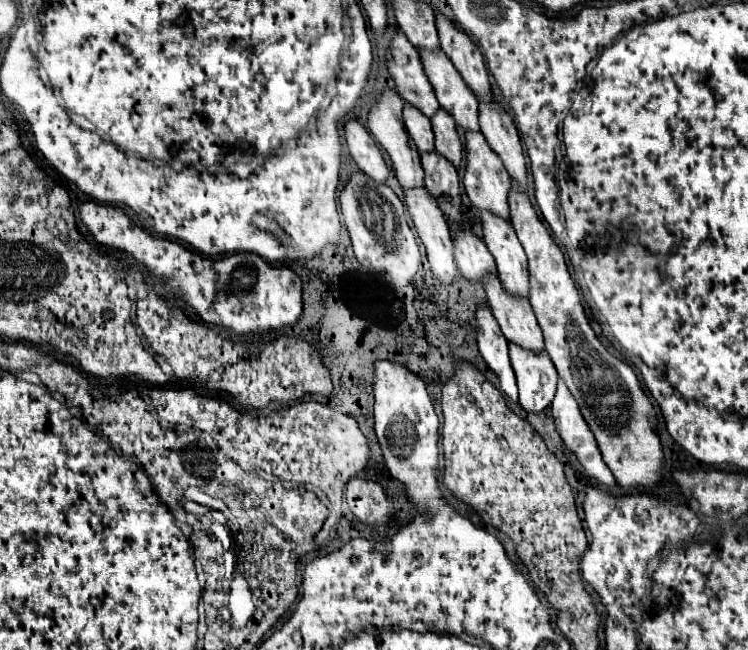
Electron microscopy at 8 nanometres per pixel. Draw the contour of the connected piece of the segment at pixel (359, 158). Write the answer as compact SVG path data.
M349 119L345 123L345 139L357 167L363 173L367 173L373 181L385 181L389 175L389 169L383 161L381 149L371 137L371 133L357 119Z

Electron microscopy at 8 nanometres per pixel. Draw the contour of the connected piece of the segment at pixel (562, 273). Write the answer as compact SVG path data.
M517 185L509 189L509 217L529 257L529 303L545 333L545 349L595 433L603 461L621 489L633 491L641 487L655 491L663 481L663 449L657 437L657 413L651 399L641 389L635 371L625 361L613 357L597 339L559 245L537 217L527 193L517 189Z

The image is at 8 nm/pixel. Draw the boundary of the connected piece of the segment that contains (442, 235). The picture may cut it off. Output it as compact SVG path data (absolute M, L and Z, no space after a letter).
M425 187L421 189L403 189L403 197L405 197L405 205L409 209L409 215L415 223L415 229L427 249L427 257L431 263L431 269L435 273L435 279L439 281L441 287L451 287L457 283L457 267L455 267L455 259L453 259L453 241L451 241L451 233L449 233L449 225L447 219L443 215L443 211L439 209L437 201L433 201L433 197L429 197L429 191Z

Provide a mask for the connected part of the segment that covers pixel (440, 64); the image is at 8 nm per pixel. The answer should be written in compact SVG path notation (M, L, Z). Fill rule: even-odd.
M421 49L419 55L425 75L435 89L439 105L453 115L455 123L461 129L479 131L477 97L469 93L469 87L465 81L461 81L457 69L453 69L453 63L445 57L445 53L429 53L427 49Z

